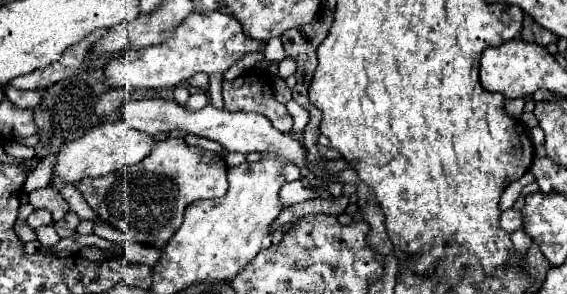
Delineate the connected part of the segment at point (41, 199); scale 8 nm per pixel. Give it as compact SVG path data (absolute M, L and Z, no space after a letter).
M52 186L30 192L28 200L34 208L46 208L52 214L52 223L58 222L68 212L68 202L60 196L58 190L52 190Z

